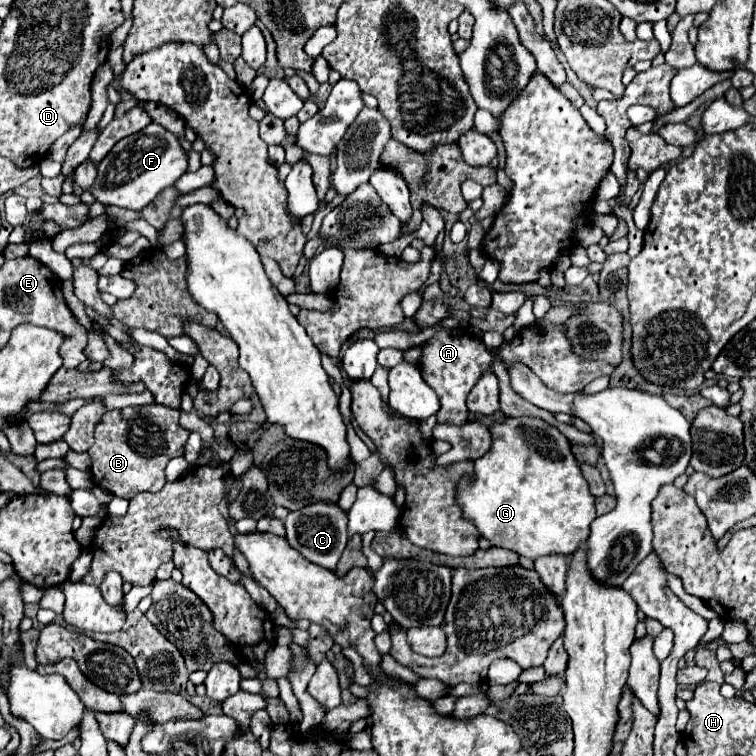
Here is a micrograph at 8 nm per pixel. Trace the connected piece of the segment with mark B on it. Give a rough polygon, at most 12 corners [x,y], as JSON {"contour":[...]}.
{"contour":[[160,404],[104,412],[88,450],[120,498],[160,492],[190,432]]}

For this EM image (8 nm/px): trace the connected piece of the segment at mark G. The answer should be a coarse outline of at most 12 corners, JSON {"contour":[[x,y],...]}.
{"contour":[[494,424],[458,504],[494,546],[574,554],[596,498],[568,438]]}

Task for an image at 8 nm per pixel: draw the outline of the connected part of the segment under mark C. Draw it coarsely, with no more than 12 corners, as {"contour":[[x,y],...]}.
{"contour":[[310,504],[284,520],[286,540],[336,570],[348,542],[338,504]]}

